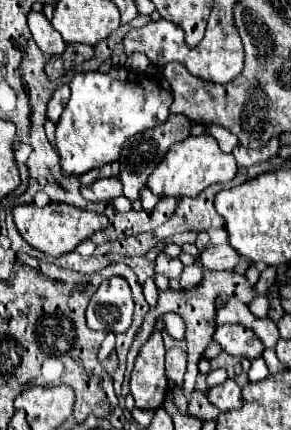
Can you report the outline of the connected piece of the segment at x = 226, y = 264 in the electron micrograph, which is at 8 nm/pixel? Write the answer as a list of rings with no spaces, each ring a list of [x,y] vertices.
[[[230,244],[206,246],[198,256],[198,264],[206,270],[234,270],[238,264],[238,252]]]

